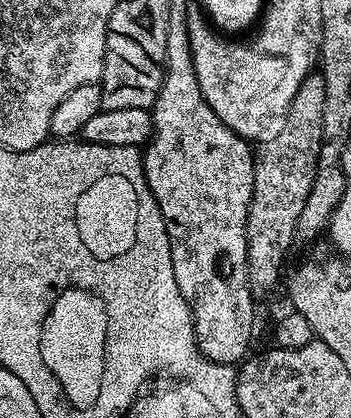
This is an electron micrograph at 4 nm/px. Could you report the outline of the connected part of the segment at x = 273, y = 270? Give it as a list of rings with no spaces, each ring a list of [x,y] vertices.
[[[321,75],[307,77],[293,99],[283,130],[258,146],[253,199],[247,216],[247,270],[251,292],[256,298],[263,299],[266,293],[274,291],[291,240],[296,240],[301,207],[309,199],[319,162],[324,103],[325,79]]]

